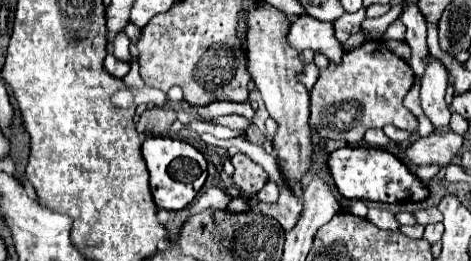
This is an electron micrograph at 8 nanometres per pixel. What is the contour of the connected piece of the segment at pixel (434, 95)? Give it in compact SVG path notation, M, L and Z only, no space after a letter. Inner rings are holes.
M426 55L426 71L422 75L422 91L420 91L420 103L426 113L426 117L434 123L434 127L448 125L450 121L450 109L444 103L444 93L448 85L448 71L434 59L432 55Z

